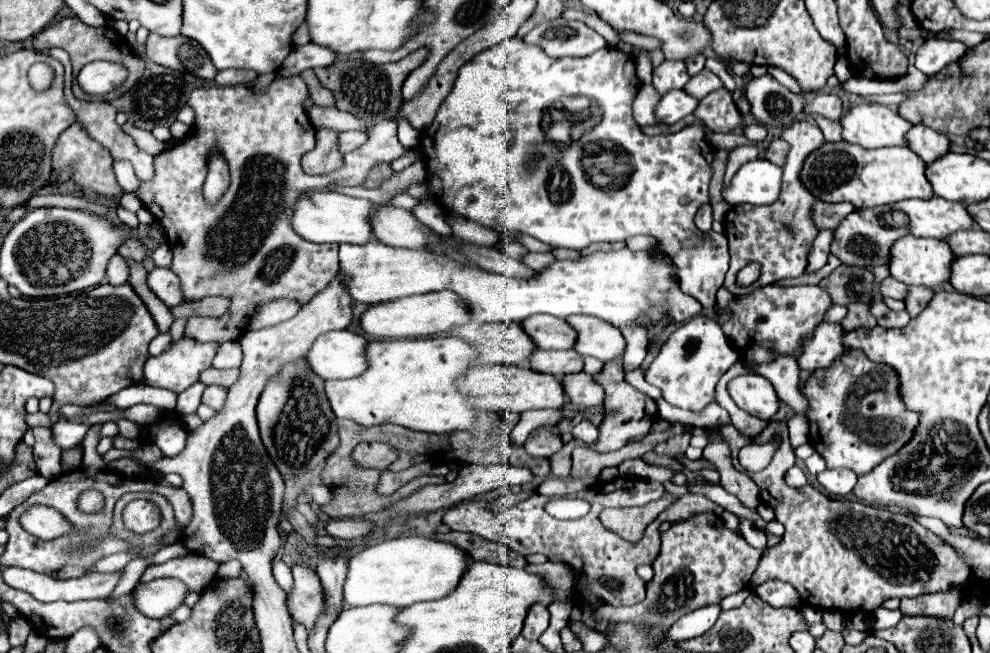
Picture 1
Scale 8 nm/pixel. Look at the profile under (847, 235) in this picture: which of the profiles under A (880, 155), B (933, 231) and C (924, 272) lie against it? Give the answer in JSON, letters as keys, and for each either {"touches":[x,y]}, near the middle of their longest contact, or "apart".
{"A":{"touches":[875,207]},"B":{"touches":[906,215]},"C":{"touches":[893,245]}}

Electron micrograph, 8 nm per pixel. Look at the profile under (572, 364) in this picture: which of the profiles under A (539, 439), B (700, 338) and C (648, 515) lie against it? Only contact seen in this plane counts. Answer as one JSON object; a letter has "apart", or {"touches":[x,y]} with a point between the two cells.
{"A":"apart","B":"apart","C":"apart"}

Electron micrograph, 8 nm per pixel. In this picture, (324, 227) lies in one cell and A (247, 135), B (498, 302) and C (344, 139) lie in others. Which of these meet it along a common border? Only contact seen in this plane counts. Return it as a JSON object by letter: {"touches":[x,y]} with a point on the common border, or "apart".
{"A":{"touches":[300,234]},"B":{"touches":[356,244]},"C":"apart"}

